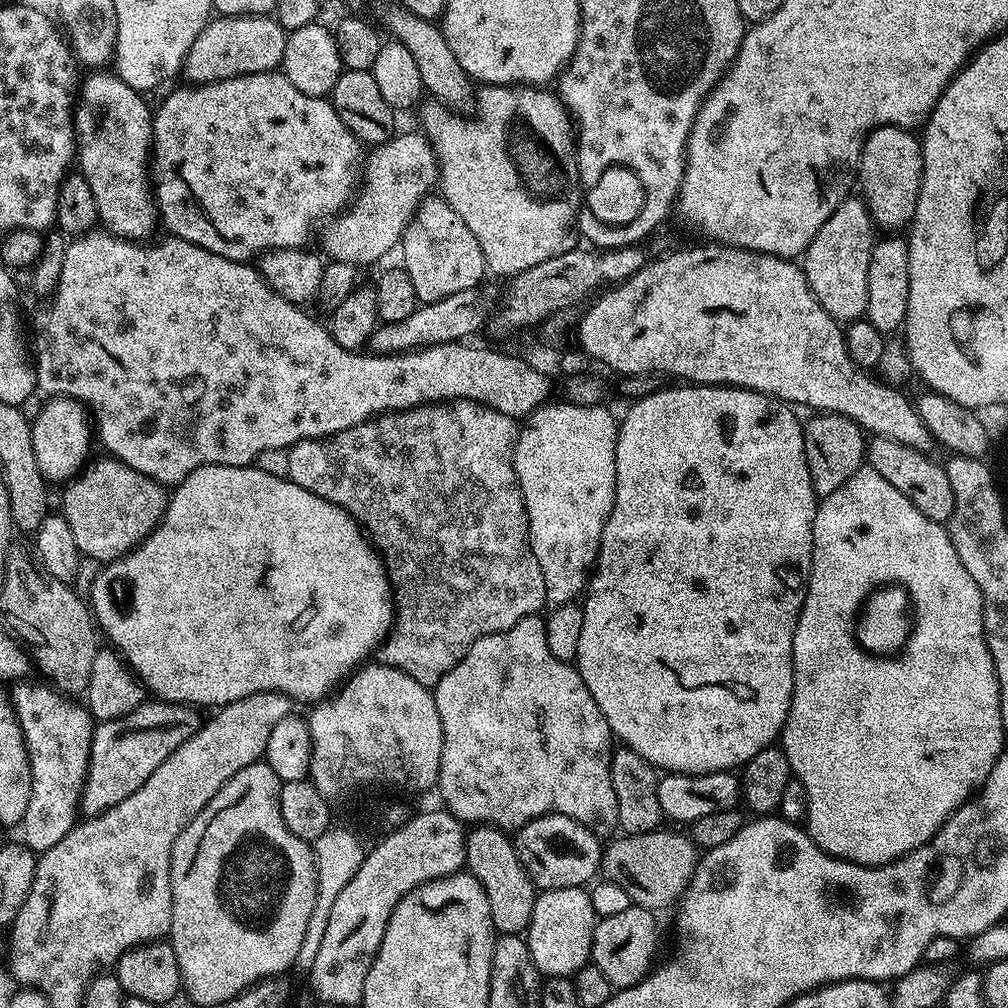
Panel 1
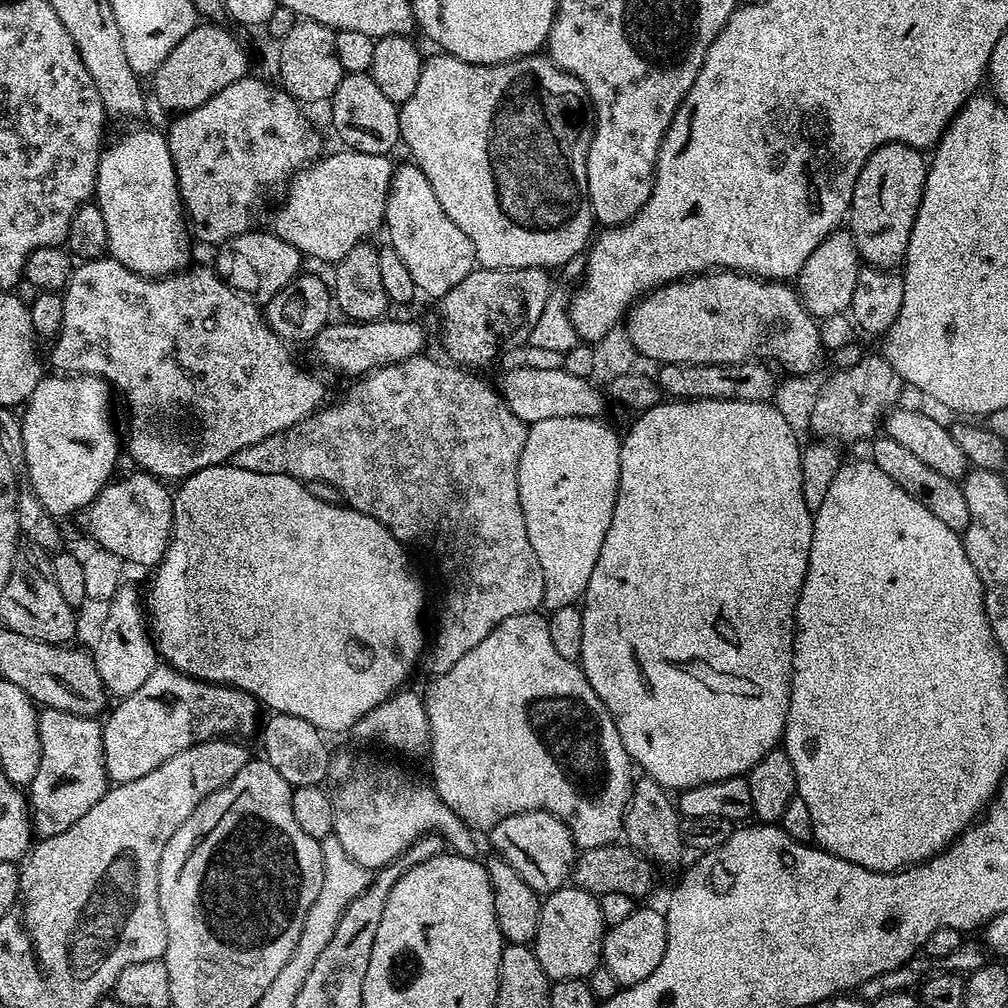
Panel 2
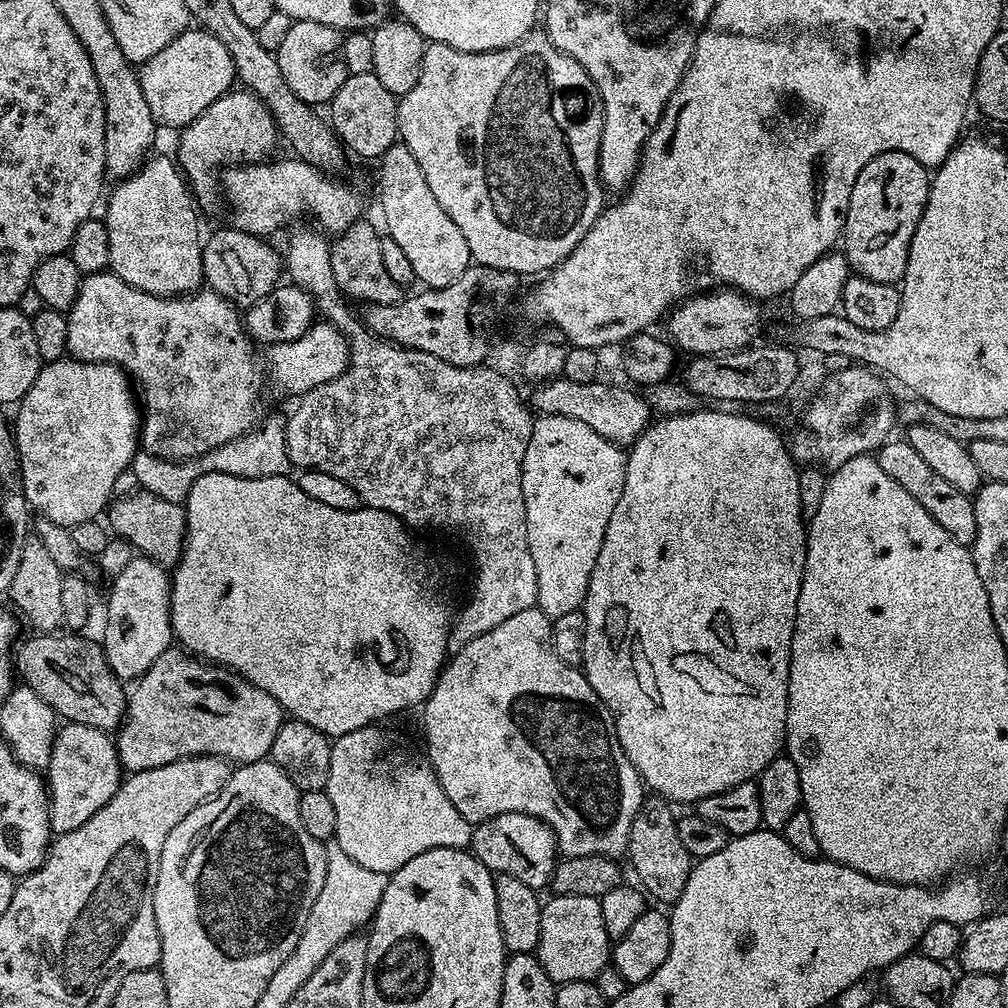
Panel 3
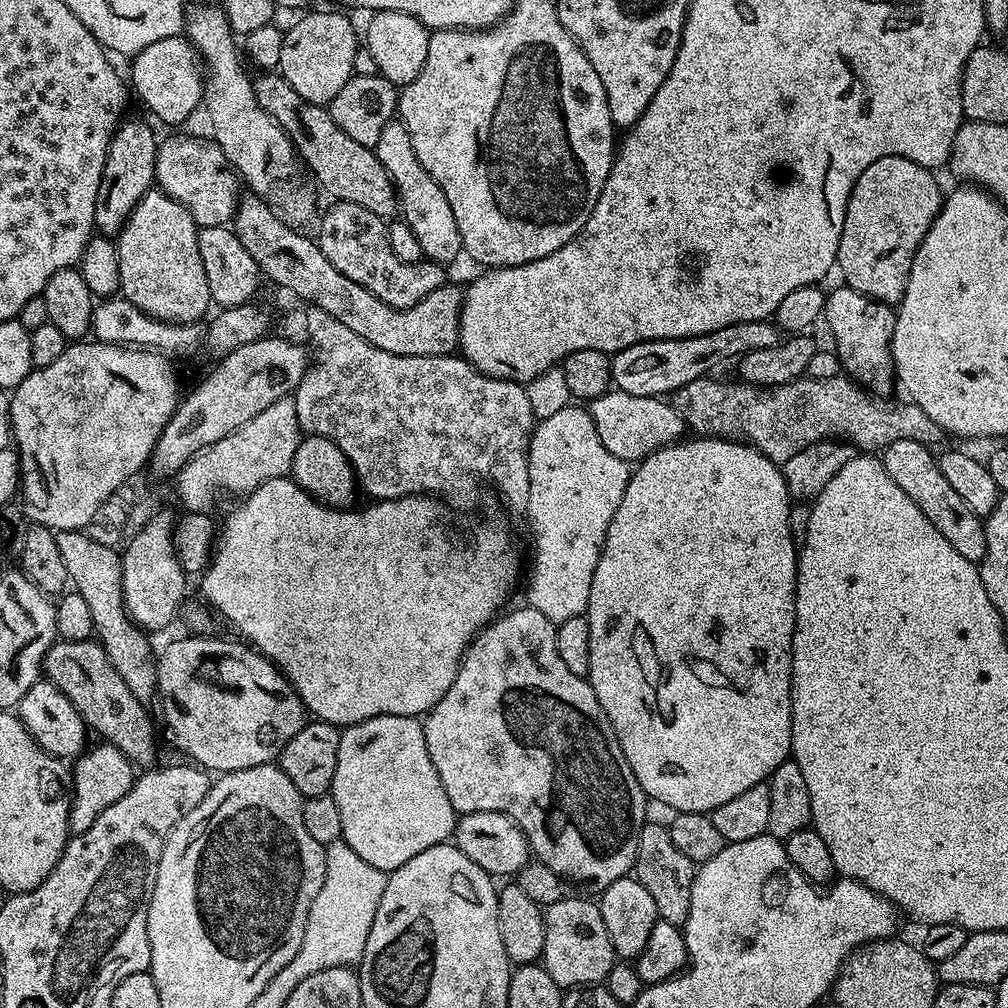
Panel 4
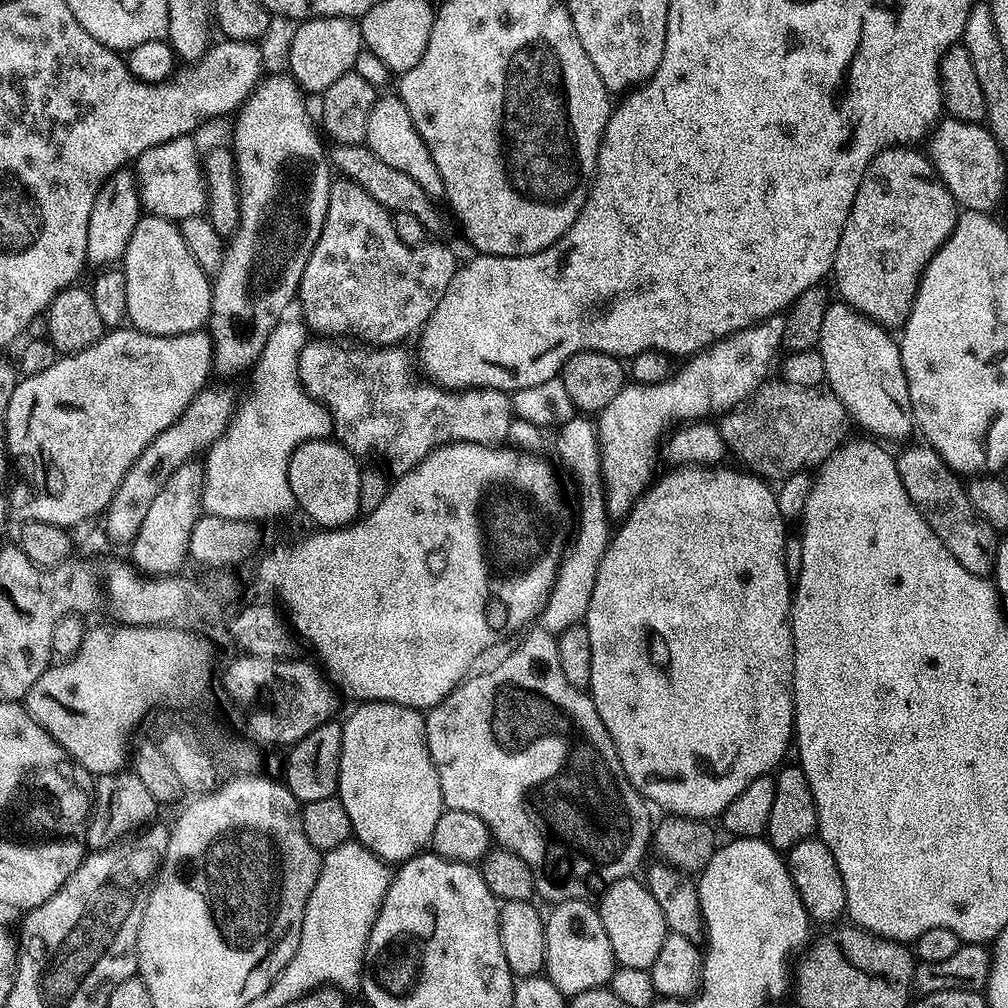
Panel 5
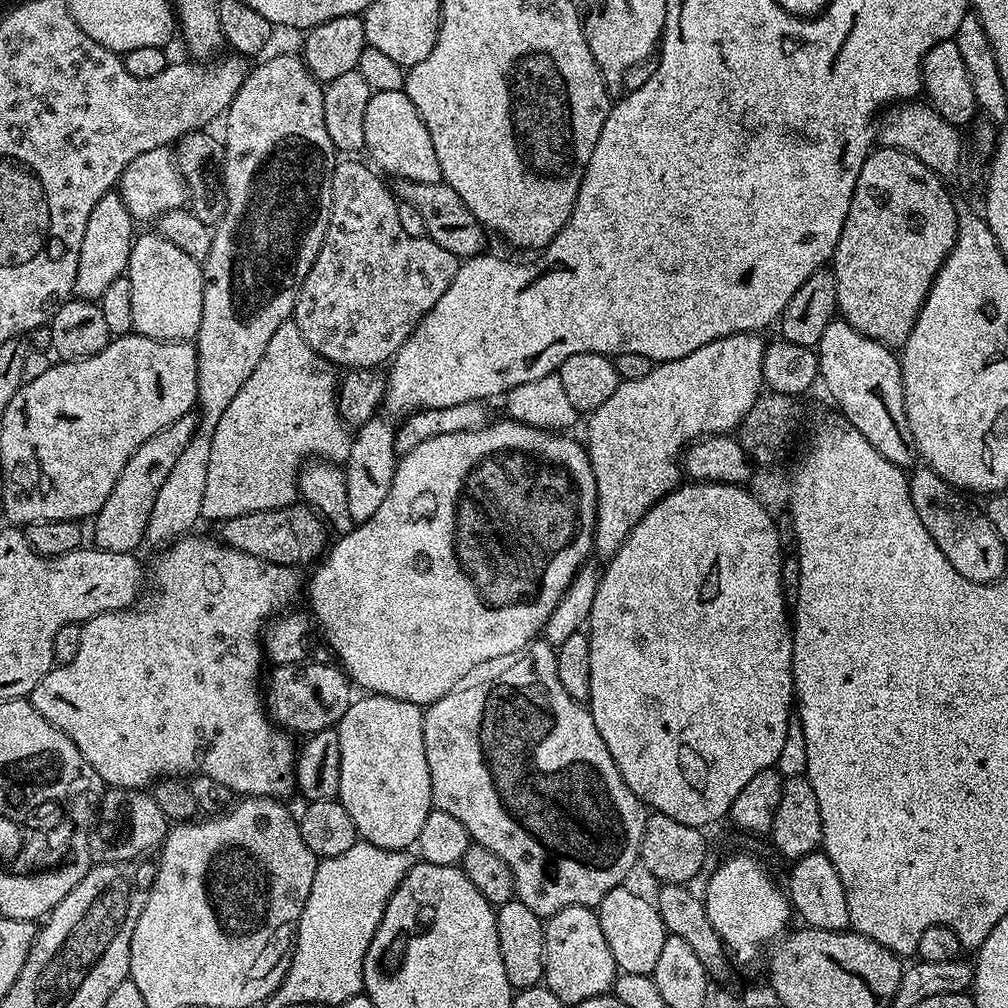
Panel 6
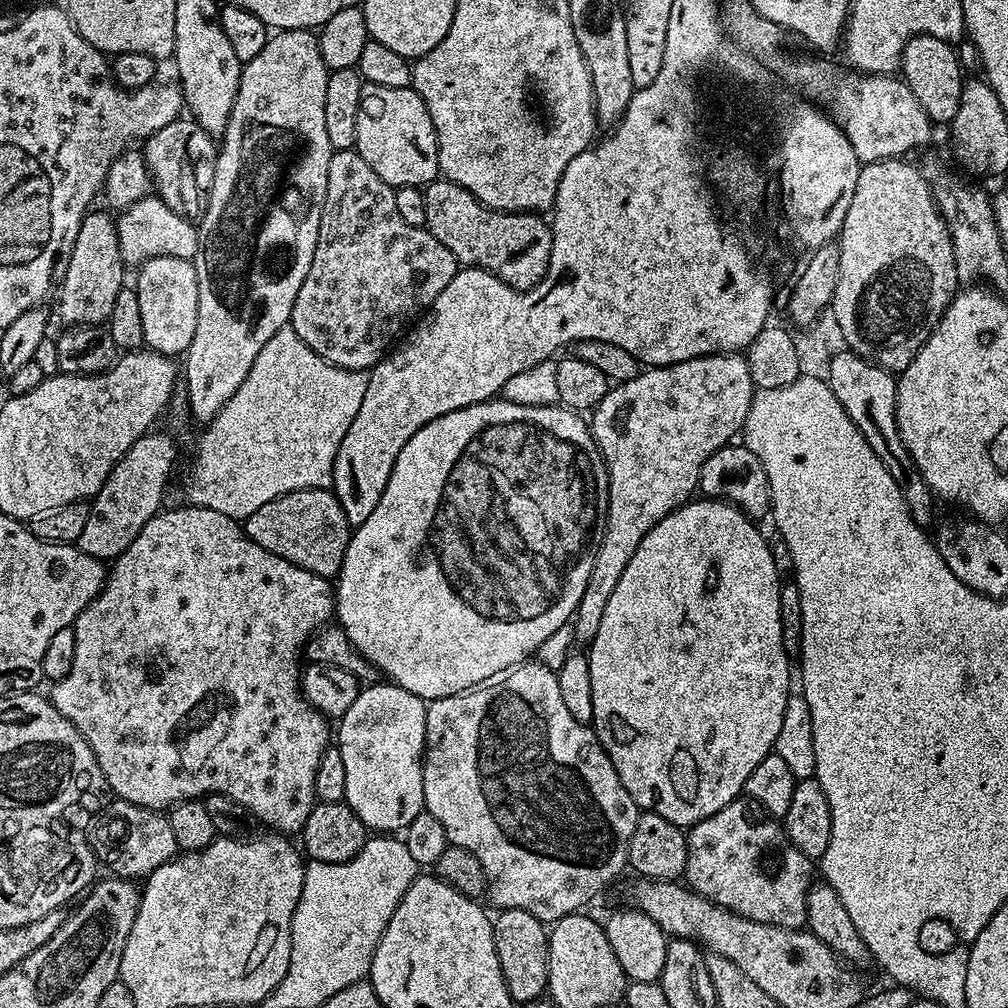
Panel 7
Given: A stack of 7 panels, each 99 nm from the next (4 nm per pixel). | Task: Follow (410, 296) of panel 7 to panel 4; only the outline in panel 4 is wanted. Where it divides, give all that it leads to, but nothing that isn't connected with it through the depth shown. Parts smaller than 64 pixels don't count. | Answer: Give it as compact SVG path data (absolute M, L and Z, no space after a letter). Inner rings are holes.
M338 200L329 205L325 212L323 209L318 220L318 243L322 254L326 254L326 258L330 258L332 265L342 270L346 278L358 282L358 286L366 286L370 294L395 308L414 306L434 290L444 287L445 269L441 265L427 258L419 260L417 264L402 262L402 258L390 250L385 217L370 214L370 210L365 210L363 206L354 206L354 202Z

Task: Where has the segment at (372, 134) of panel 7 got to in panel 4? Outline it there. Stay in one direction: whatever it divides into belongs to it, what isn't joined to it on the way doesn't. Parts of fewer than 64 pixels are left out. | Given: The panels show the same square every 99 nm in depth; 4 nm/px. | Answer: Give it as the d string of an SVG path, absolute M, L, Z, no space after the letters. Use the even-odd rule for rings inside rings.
M393 122L382 130L374 149L378 162L386 166L386 174L390 174L392 184L398 197L398 212L405 222L418 234L418 242L422 246L427 259L441 265L461 255L464 243L462 234L458 234L458 222L454 222L454 210L450 210L450 202L446 202L446 194L442 194L442 186L426 174L426 166L418 162L418 154L414 154L414 142L410 142L410 130L399 122Z

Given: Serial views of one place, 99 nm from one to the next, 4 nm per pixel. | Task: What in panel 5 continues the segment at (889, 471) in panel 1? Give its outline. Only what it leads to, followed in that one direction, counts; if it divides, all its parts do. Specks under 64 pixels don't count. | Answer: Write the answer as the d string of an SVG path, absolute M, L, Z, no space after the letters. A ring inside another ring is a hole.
M927 443L912 444L901 452L895 453L898 478L910 494L910 502L926 518L930 530L942 538L942 546L954 554L954 558L970 574L987 577L996 567L997 533L970 506L965 485L961 477L936 453L936 449ZM961 480L961 484L960 484Z

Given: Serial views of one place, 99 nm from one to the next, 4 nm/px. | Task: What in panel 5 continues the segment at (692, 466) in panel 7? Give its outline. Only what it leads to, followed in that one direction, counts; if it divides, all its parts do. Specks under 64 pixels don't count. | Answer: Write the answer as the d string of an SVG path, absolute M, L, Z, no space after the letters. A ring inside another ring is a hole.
M777 314L768 316L761 320L759 324L754 324L750 328L743 328L741 332L734 332L731 336L717 340L711 348L697 355L684 369L675 371L672 376L658 384L640 384L635 382L625 383L623 390L598 414L598 439L600 441L600 464L604 467L606 477L606 495L608 497L608 515L612 518L623 518L628 515L628 511L635 506L636 500L649 484L653 483L652 467L656 460L652 455L657 455L655 444L671 420L674 422L699 421L707 417L708 411L723 413L729 408L735 408L737 404L743 403L769 379L772 368L772 359L776 356L776 351L782 348L785 343L788 316Z

